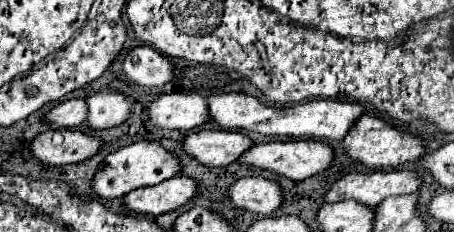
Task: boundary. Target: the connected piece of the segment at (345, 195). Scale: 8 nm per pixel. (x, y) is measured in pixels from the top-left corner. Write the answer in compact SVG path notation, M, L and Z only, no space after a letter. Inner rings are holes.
M393 170L393 172L355 172L347 174L333 182L333 186L325 192L325 202L341 202L341 200L357 200L363 206L377 206L381 200L389 196L411 194L419 188L421 180L415 172Z

